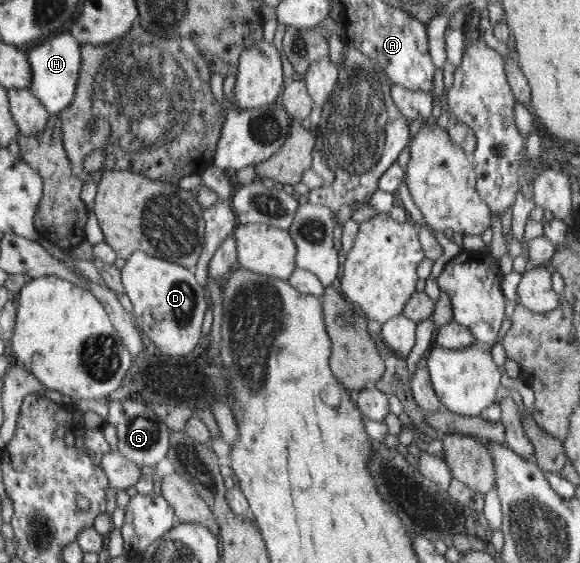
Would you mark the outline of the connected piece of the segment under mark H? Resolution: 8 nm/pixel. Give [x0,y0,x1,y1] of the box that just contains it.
[29,30,82,115]

